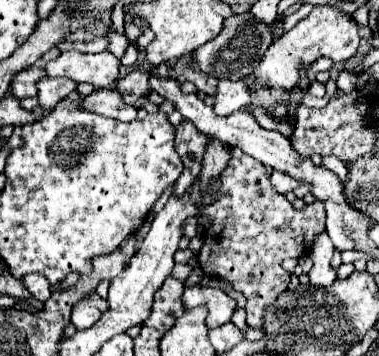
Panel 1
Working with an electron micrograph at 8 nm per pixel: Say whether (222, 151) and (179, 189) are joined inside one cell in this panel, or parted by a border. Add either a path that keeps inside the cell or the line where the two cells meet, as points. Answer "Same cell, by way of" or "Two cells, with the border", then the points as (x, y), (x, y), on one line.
Two cells, with the border (199, 177), (199, 173), (201, 172), (201, 165), (204, 159), (204, 154), (206, 153), (206, 150), (208, 149), (209, 143), (211, 142), (212, 138)

